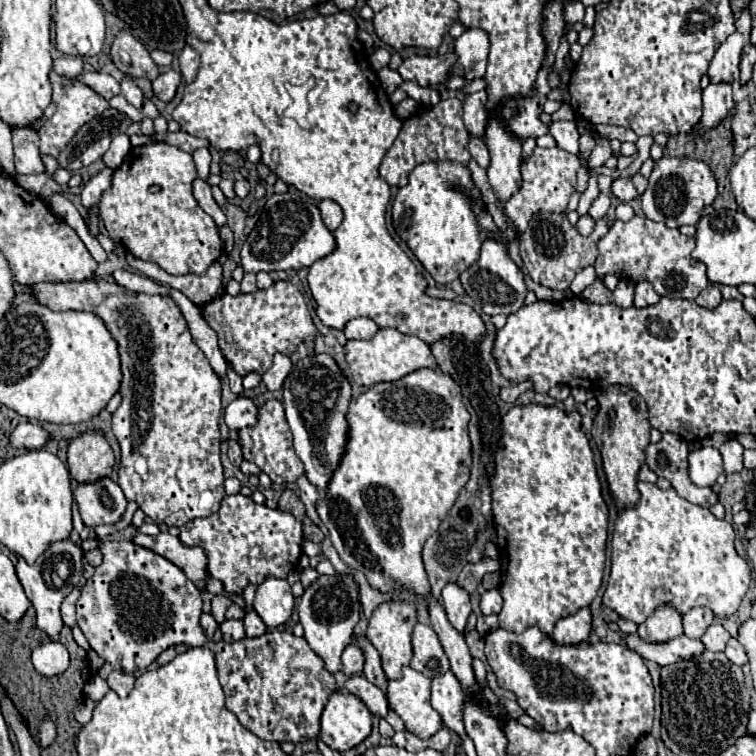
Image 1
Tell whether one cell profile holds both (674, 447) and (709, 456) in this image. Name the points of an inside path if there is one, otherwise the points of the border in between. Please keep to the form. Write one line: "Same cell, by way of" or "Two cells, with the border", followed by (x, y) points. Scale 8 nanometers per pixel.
Two cells, with the border (689, 450), (689, 455), (687, 456), (687, 474), (690, 476), (690, 481), (694, 483), (695, 486), (698, 487), (712, 488)

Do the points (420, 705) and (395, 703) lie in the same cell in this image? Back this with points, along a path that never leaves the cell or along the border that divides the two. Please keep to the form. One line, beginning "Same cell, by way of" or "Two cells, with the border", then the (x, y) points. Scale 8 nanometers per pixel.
Same cell, by way of (406, 695)

